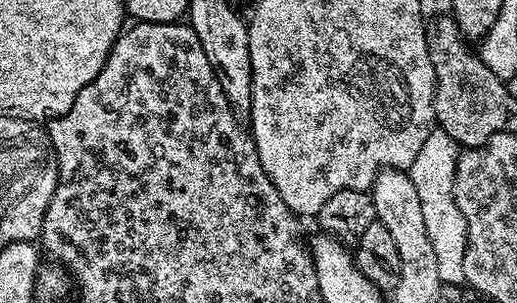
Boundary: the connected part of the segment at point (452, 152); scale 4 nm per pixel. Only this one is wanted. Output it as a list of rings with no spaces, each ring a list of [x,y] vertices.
[[[429,138],[421,145],[417,161],[409,169],[417,198],[421,201],[421,214],[425,217],[425,230],[433,244],[433,253],[437,256],[437,273],[440,284],[462,284],[465,280],[465,249],[467,248],[467,226],[461,209],[457,209],[455,200],[455,170],[461,154],[455,145],[435,147],[436,140]]]

